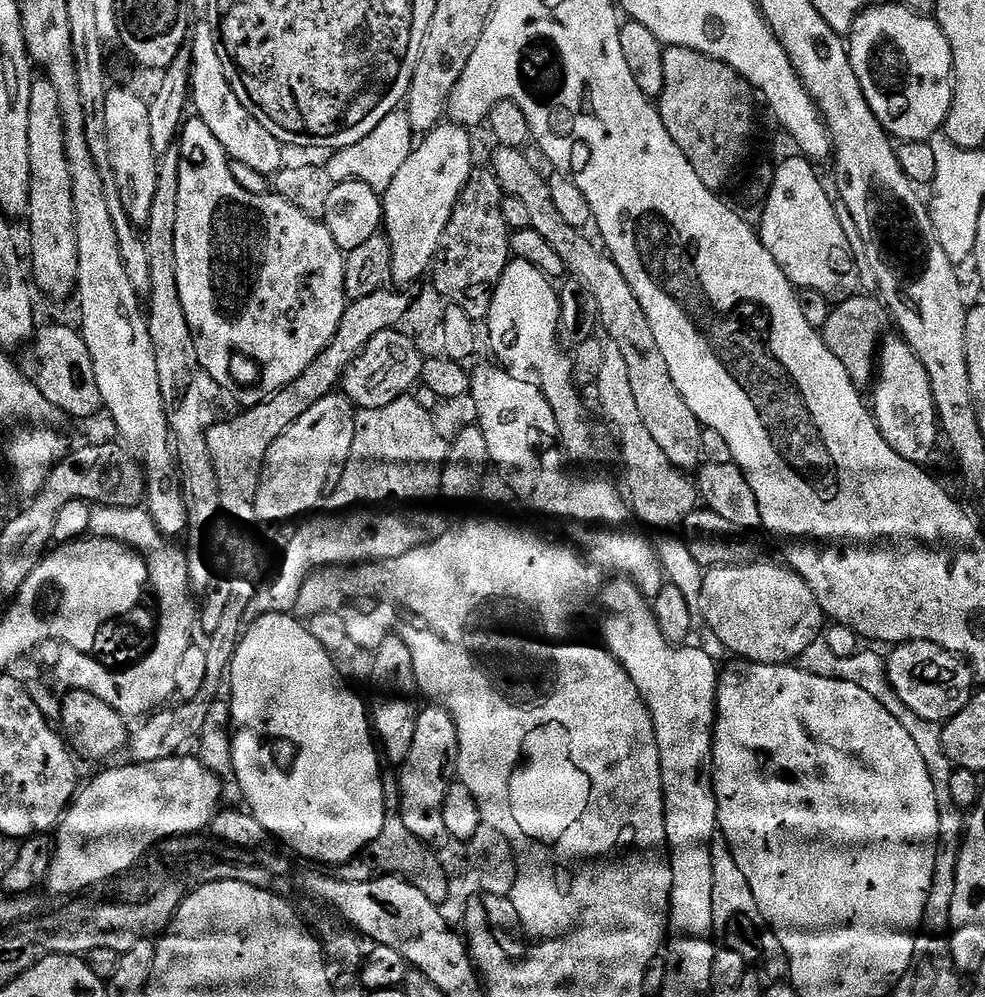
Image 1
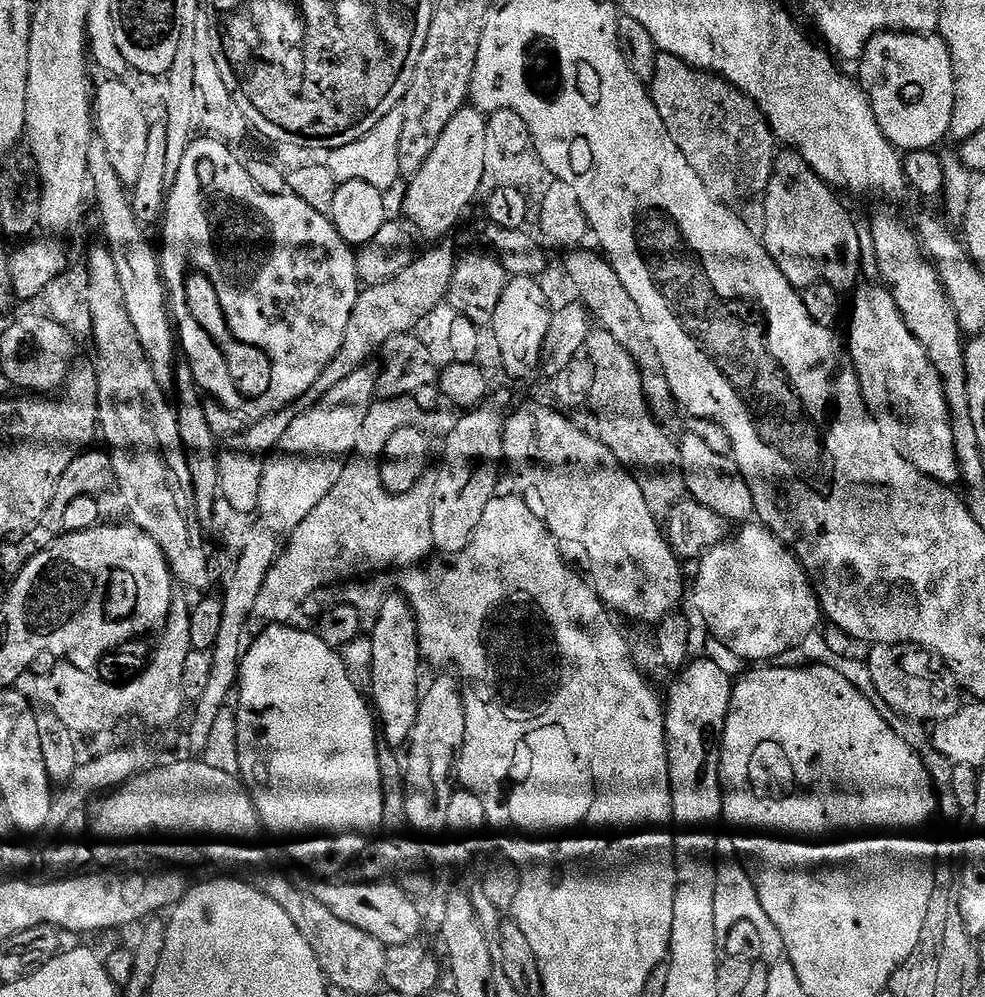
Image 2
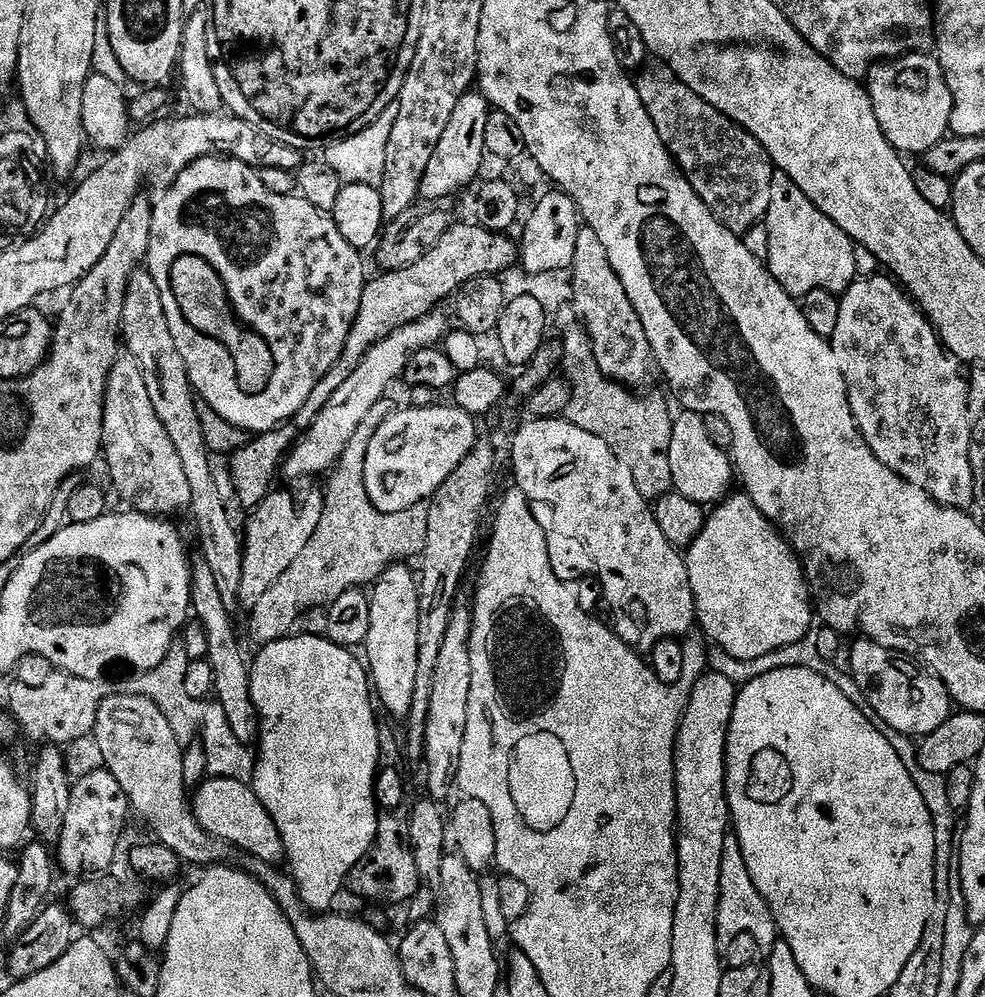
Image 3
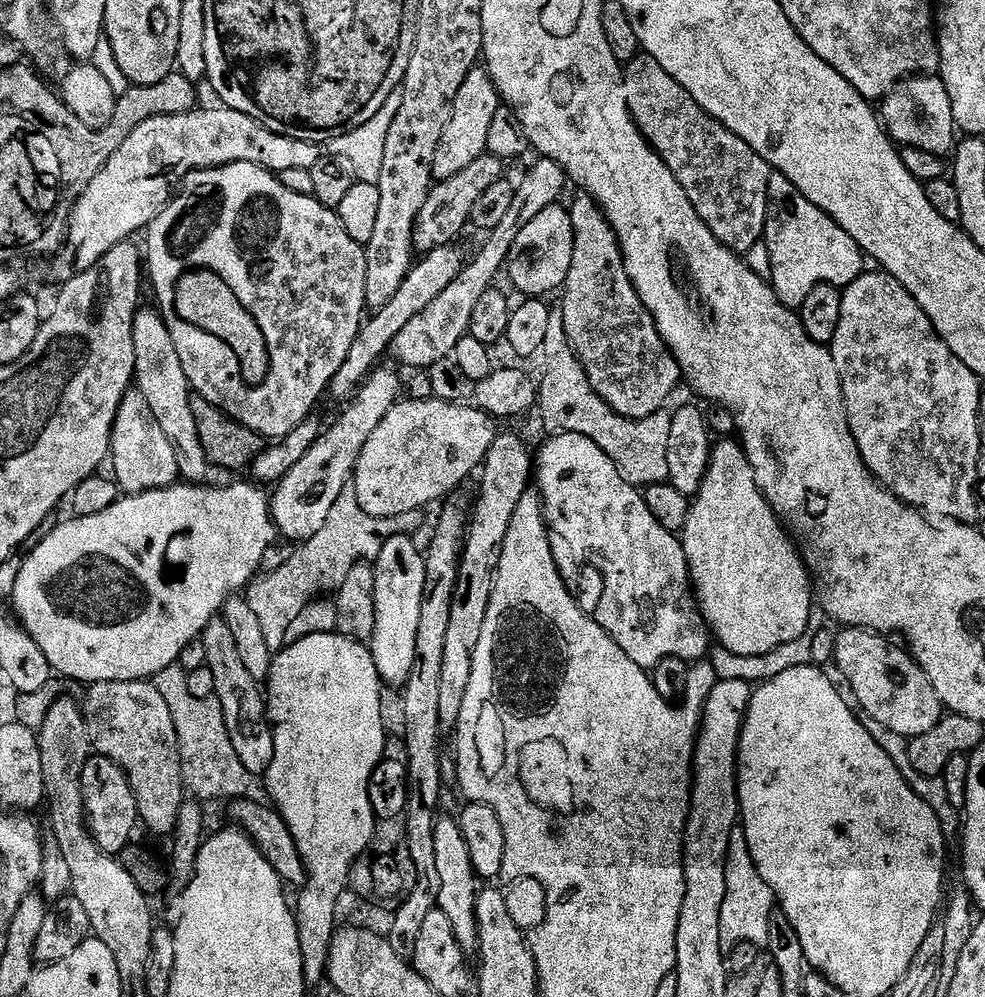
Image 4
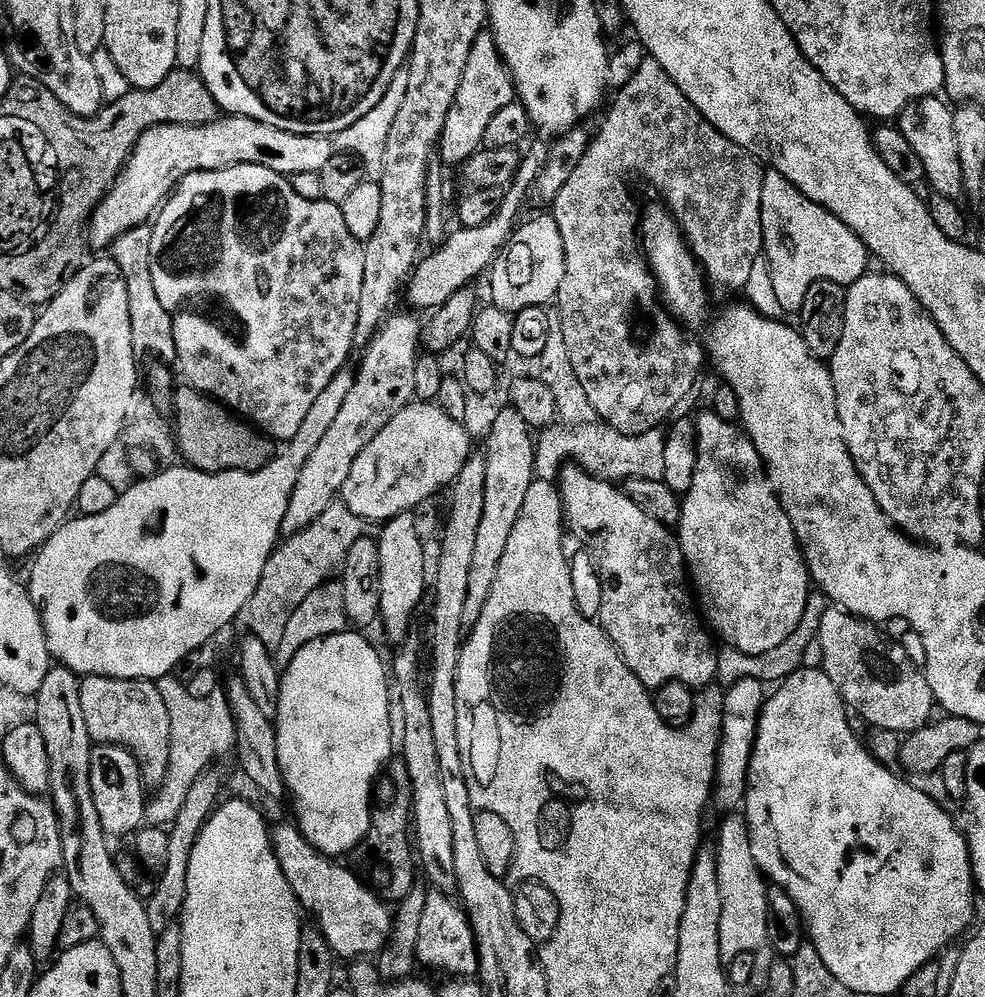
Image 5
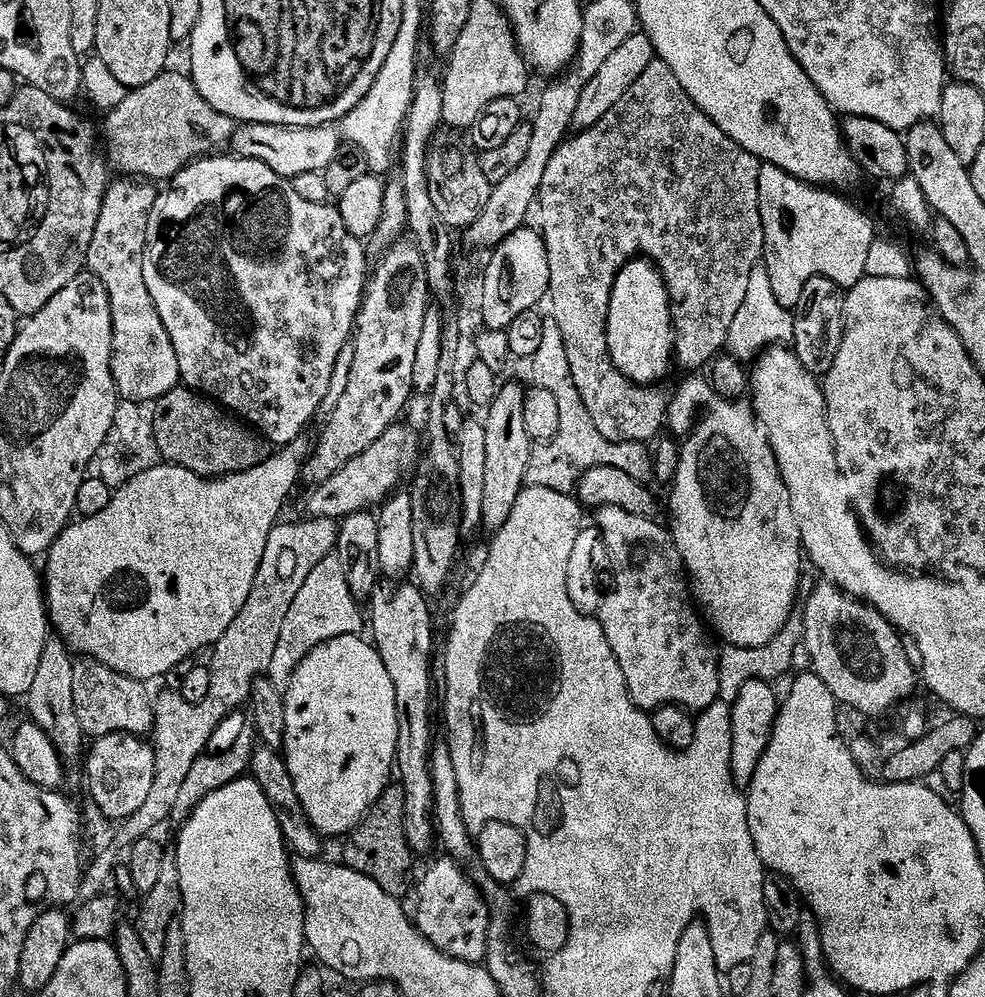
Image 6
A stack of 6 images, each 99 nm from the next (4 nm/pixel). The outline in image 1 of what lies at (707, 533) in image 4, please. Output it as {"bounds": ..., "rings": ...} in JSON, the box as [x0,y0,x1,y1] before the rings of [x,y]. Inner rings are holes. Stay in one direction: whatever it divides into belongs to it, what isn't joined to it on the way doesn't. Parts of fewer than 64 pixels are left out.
{"bounds":[698,562,826,664],"rings":[[[753,562],[743,564],[742,566],[734,566],[733,568],[710,568],[703,573],[704,581],[700,584],[700,604],[698,600],[698,612],[704,615],[707,631],[718,634],[718,638],[723,642],[725,649],[733,657],[752,660],[756,664],[792,664],[799,661],[802,650],[806,650],[806,646],[810,646],[816,640],[821,639],[822,633],[826,628],[826,617],[824,611],[818,606],[818,598],[814,598],[814,590],[810,590],[810,586],[806,586],[806,582],[793,572],[791,568],[780,564],[760,564],[761,562]]]}

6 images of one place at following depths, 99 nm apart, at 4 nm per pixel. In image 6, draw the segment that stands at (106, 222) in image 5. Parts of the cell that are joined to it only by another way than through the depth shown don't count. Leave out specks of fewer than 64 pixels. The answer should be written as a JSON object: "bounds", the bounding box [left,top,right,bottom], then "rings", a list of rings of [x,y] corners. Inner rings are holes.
{"bounds":[234,124,342,178],"rings":[[[246,124],[239,129],[234,148],[241,160],[257,160],[270,166],[270,170],[274,170],[279,176],[291,178],[298,174],[324,172],[341,155],[340,140],[342,141],[342,132],[336,124],[323,124],[317,128]]]}

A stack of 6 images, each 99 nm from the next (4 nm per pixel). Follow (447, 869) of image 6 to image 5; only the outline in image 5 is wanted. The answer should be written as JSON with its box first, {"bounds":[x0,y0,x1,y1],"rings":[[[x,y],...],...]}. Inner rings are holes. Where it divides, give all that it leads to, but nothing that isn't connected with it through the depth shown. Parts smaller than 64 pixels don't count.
{"bounds":[416,891,480,978],"rings":[[[429,891],[422,923],[418,929],[418,950],[416,959],[421,965],[445,972],[448,978],[472,978],[480,970],[480,950],[468,914],[449,893]]]}

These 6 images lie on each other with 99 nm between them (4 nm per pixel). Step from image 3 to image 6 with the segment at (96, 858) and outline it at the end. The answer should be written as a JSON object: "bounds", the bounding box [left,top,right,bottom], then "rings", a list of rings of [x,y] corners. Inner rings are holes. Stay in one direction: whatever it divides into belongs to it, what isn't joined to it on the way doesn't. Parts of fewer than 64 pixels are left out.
{"bounds":[86,733,156,822],"rings":[[[116,733],[99,737],[86,756],[90,798],[113,822],[133,819],[150,796],[156,778],[155,747],[143,737]]]}

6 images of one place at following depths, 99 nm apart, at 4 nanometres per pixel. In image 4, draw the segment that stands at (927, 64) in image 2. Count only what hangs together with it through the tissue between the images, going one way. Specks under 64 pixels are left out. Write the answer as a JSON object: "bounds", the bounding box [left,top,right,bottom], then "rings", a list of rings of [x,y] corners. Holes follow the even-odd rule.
{"bounds":[882,75,958,157],"rings":[[[939,75],[909,76],[884,97],[882,107],[882,123],[897,145],[926,150],[939,157],[955,149],[958,129],[954,122],[954,110],[950,106],[950,94],[946,94],[946,86]]]}

